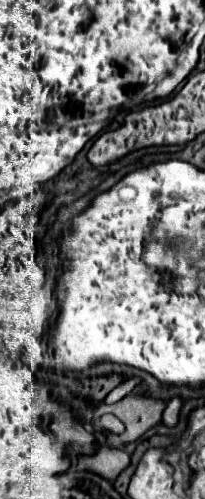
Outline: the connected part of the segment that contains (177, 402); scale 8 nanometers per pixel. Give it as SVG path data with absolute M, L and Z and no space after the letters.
M172 398L162 414L162 422L166 426L176 426L178 424L178 418L180 418L180 408L182 408L182 400L180 398Z

